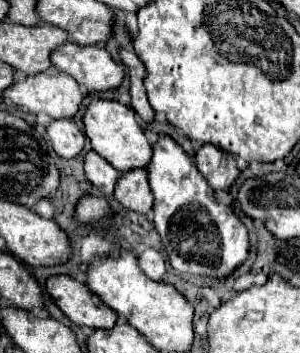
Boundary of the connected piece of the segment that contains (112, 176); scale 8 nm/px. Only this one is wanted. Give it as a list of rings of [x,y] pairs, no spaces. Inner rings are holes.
[[[91,150],[87,156],[85,156],[85,174],[87,174],[87,180],[99,188],[103,194],[113,194],[115,190],[115,184],[121,176],[119,170],[115,170],[113,166],[109,166],[105,162],[105,158],[101,158],[95,150]]]

